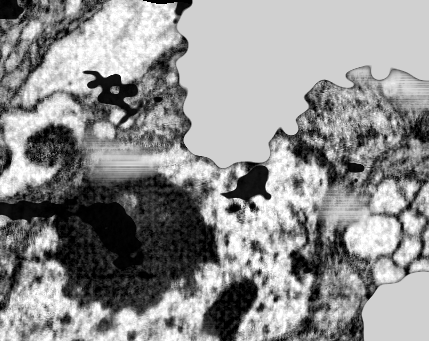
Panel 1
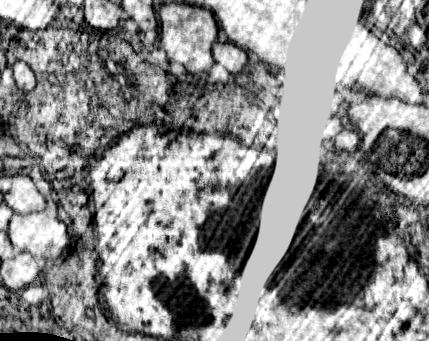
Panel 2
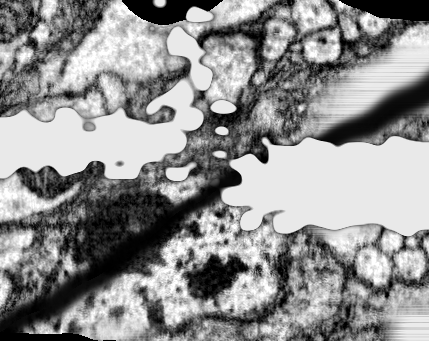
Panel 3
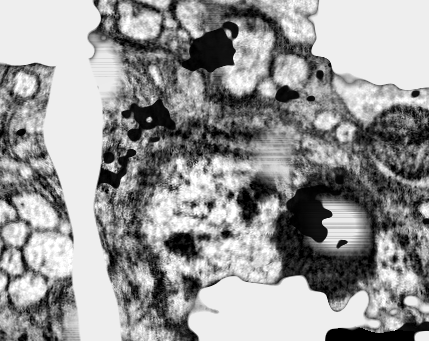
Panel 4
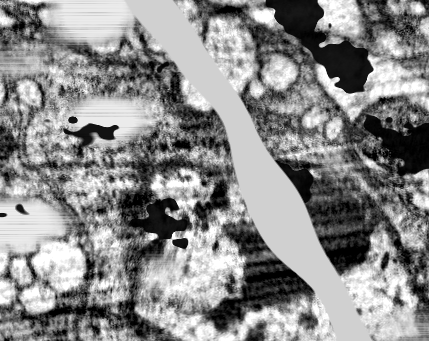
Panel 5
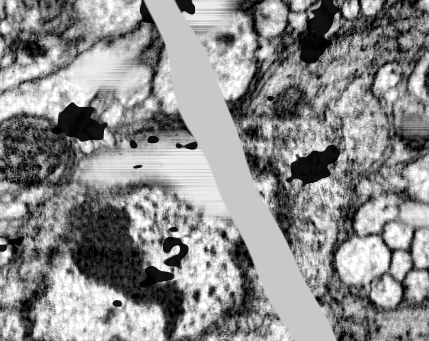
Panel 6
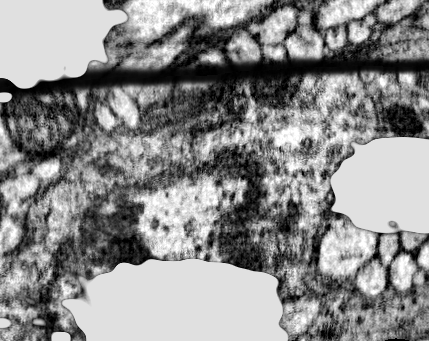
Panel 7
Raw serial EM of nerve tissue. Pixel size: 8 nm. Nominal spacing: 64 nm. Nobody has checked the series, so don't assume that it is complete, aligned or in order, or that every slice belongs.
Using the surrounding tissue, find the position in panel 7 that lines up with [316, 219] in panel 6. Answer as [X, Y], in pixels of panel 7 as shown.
[303, 201]

